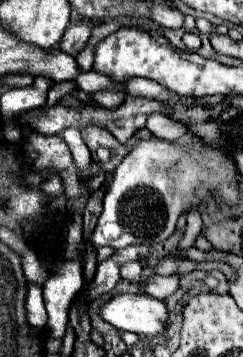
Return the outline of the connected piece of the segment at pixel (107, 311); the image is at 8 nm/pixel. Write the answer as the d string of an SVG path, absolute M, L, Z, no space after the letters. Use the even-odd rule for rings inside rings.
M115 294L99 308L99 316L117 330L145 336L165 334L167 324L165 304L149 294Z

